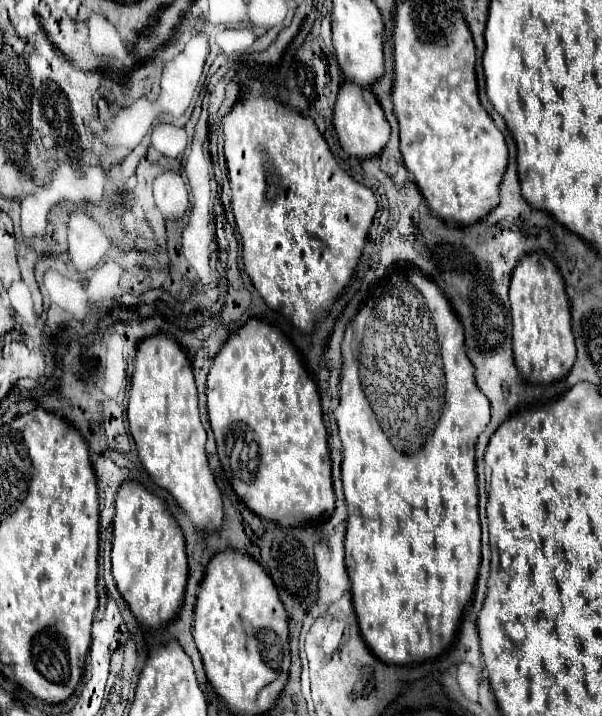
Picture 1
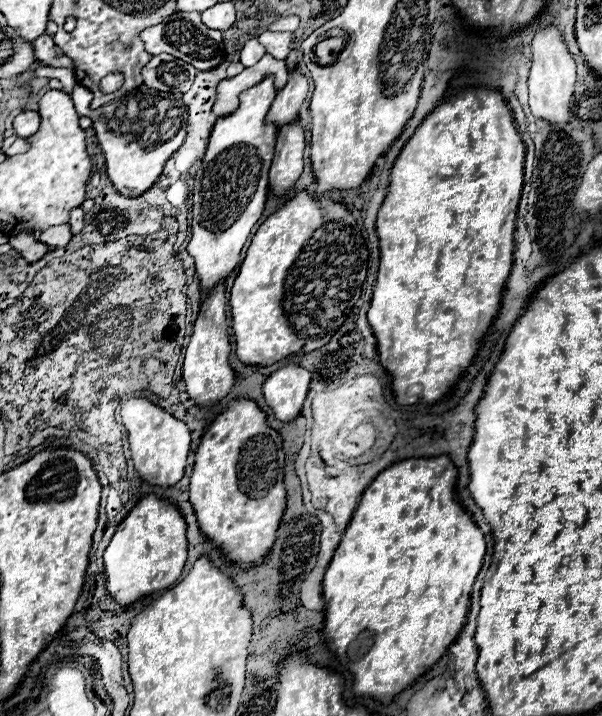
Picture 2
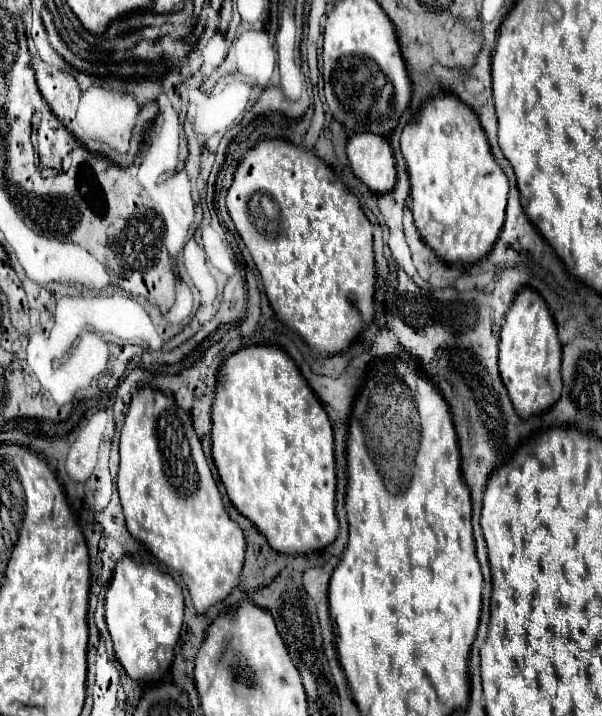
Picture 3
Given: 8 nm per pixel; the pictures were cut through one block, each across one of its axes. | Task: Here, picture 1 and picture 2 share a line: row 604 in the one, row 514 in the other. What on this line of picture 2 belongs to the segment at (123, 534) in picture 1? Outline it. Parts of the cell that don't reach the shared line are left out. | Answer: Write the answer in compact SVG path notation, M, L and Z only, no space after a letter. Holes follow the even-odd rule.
M148 494L122 520L104 552L106 588L112 600L128 608L136 600L164 590L178 580L186 562L186 522L172 504Z

